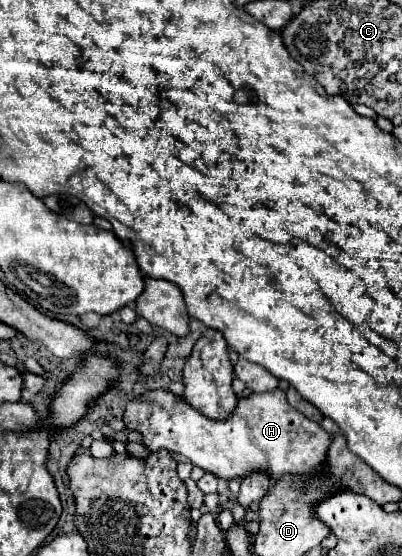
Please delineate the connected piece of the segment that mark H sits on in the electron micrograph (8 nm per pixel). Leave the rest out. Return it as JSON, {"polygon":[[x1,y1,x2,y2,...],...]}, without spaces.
{"polygon":[[157,389,157,391,143,393,139,399,129,401,125,407,123,421,129,429,137,429,143,435,143,443,147,445,149,451,167,449,171,453,179,453,179,455,187,457,193,465,197,465,209,473,215,473,223,481,231,481,231,479,243,481,251,473,265,473,273,479,279,479,285,475,317,477,325,471,327,451,333,441,333,435,327,433,319,423,307,419,303,413,293,409,287,403,287,397,281,389,241,397,235,411,227,419,209,419,195,407,187,405,187,401,173,395,171,391]]}

